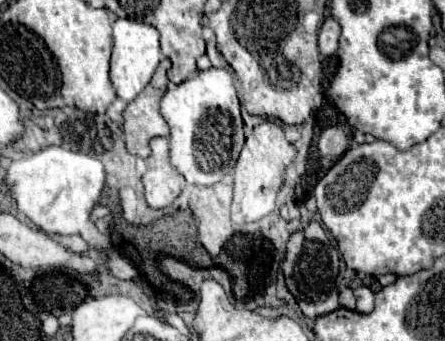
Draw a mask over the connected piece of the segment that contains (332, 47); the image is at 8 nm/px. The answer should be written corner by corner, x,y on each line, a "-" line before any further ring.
327,17
319,29
319,51
325,57
331,57
337,53
339,47
339,37
341,37
341,25
333,19

